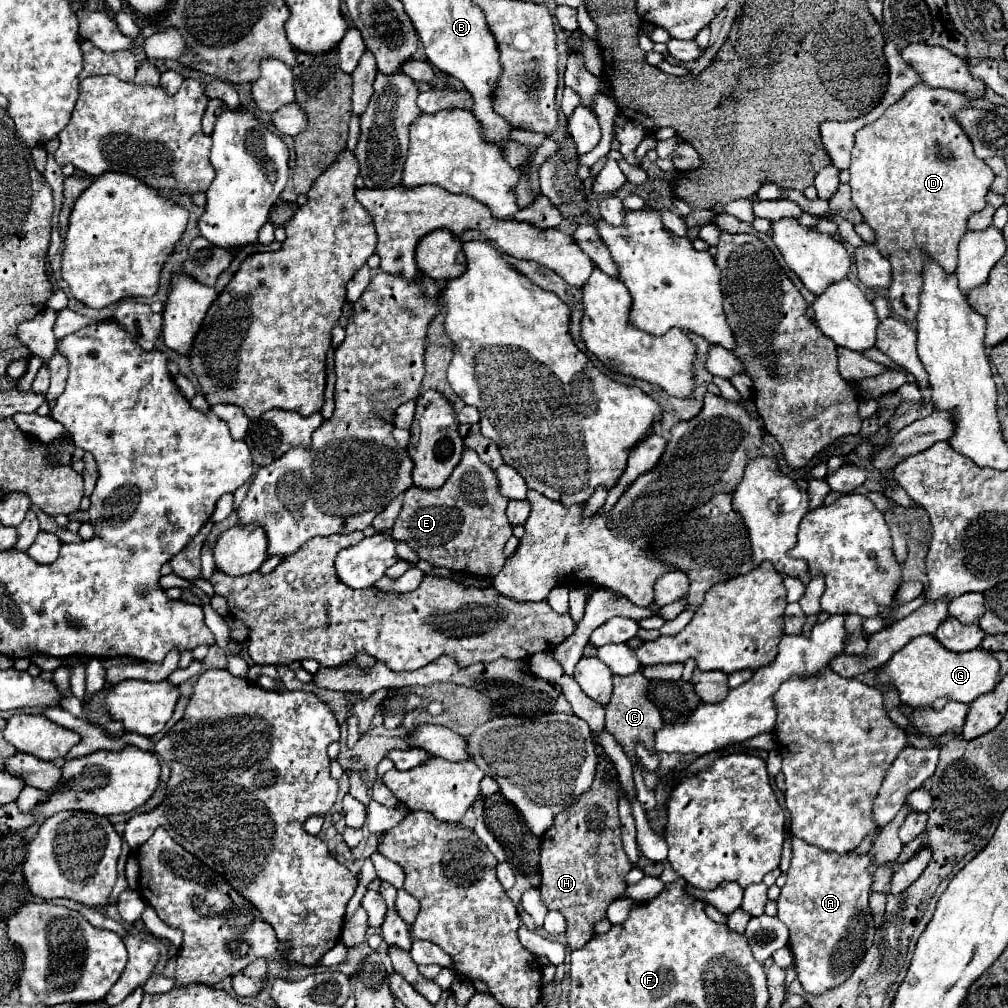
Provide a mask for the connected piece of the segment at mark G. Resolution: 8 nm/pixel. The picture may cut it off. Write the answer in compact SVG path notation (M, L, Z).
M917 636L909 640L903 650L895 652L893 658L877 668L875 682L881 686L895 686L903 704L911 708L933 708L941 710L949 700L973 702L977 696L991 692L999 678L999 662L981 648L955 654L939 644L935 636Z

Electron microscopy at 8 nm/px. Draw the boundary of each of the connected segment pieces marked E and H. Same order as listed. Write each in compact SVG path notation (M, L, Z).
M465 448L461 462L441 488L425 492L411 486L405 492L403 510L391 532L393 538L407 542L421 560L469 576L493 578L505 564L503 548L513 528L505 514L507 502L499 492L495 470L481 462L475 450Z
M599 762L595 784L559 816L551 830L543 834L541 842L541 900L547 910L559 910L567 920L567 946L571 950L583 948L593 938L593 926L605 918L611 902L621 898L627 890L625 876L633 868L619 836L617 790L605 786L605 772L611 770L607 762Z

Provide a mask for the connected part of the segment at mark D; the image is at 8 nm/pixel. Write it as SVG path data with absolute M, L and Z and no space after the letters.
M917 84L909 88L901 100L889 106L879 120L855 132L855 148L849 166L853 204L877 234L879 252L891 262L893 282L889 286L889 298L895 314L905 320L915 320L915 312L919 308L917 294L921 288L923 268L921 250L927 250L929 256L939 262L945 272L955 272L957 244L959 238L967 232L967 216L983 208L985 194L989 192L989 186L993 182L993 170L973 154L973 144L955 118L955 114L967 108L973 100L977 98L967 96L965 92L935 90L927 88L925 84Z

